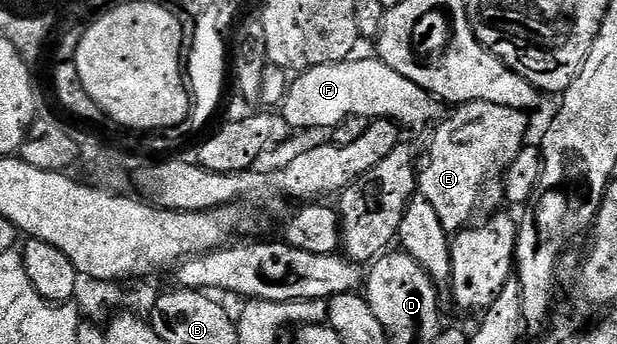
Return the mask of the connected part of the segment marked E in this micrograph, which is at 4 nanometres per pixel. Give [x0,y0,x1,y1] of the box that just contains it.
[415,102,529,232]

